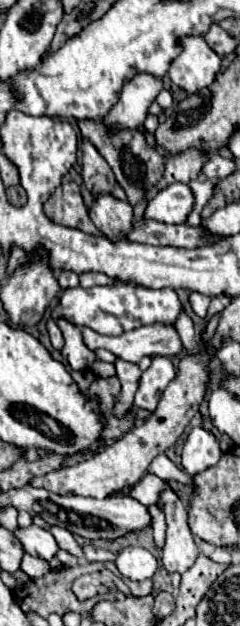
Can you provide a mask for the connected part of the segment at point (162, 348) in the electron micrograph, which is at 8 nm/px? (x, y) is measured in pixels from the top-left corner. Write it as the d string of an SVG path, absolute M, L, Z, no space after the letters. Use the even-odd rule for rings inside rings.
M163 324L141 326L121 336L103 336L91 328L81 328L81 334L89 350L105 348L127 362L139 362L143 356L175 356L183 352L177 330Z

